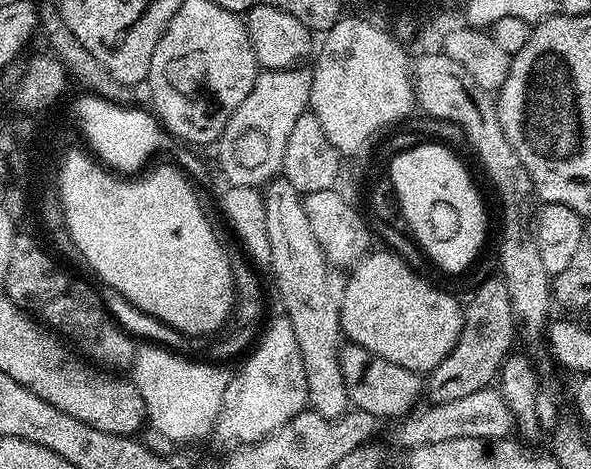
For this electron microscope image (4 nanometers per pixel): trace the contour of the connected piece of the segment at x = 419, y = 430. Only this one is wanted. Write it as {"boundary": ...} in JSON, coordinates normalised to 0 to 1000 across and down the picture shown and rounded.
{"boundary":[[[826,825],[804,834],[761,859],[729,864],[723,874],[685,889],[668,919],[668,936],[684,959],[694,962],[726,945],[750,945],[761,936],[821,934],[853,938],[870,913],[866,881],[839,827]]]}

